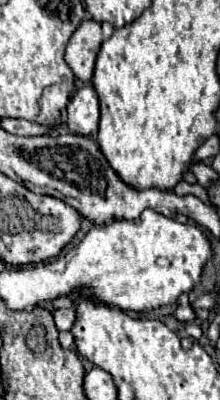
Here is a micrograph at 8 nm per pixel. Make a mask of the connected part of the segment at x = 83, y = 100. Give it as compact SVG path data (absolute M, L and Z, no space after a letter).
M91 83L83 85L67 105L69 131L95 137L99 129L99 99Z

